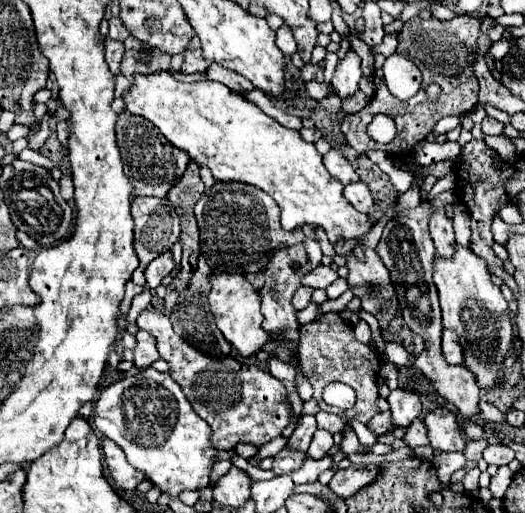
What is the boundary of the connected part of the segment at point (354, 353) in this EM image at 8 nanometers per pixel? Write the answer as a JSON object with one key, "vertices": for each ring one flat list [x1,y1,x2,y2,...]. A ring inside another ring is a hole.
{"vertices":[[325,313,325,315,321,315,319,319,315,319,315,321,311,321,311,323,305,323,305,325,301,327,299,361,301,361,301,373,303,373,303,375,309,379,309,383,313,385,313,391,315,391,315,393,313,393,313,399,319,403,319,407,325,409,325,411,329,411,329,413,339,415,339,417,345,421,343,435,345,435,347,429,351,429,351,425,349,425,351,419,359,419,359,421,363,421,363,423,369,423,371,417,375,417,375,415,379,413,379,405,377,405,377,399,379,399,379,387,377,387,377,381,379,381,381,357,371,349,371,345,367,345,367,343,359,343,359,341,355,339,353,327,351,327,347,321,343,321,343,319,339,317,339,313],[333,381,347,383,349,387,355,389,355,393,357,393,357,403,355,403,351,409,345,409,345,411,343,411,343,409,327,407,327,403,321,401,321,391,323,391,329,383,333,383]]}

